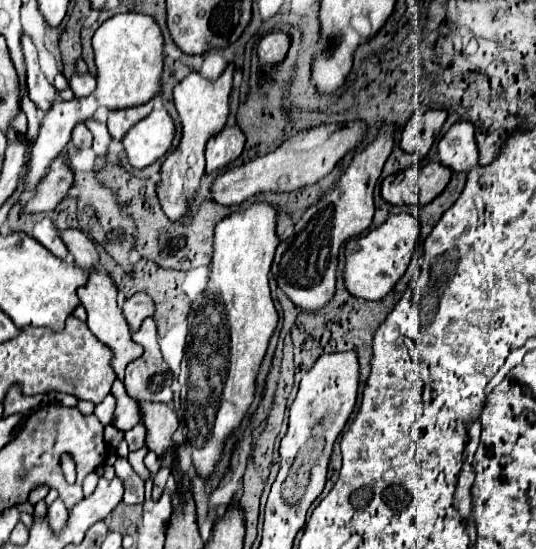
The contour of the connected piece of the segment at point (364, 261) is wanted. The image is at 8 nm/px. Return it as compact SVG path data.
M400 212L390 216L380 228L370 230L366 236L350 240L346 244L346 268L344 268L346 288L358 298L366 300L384 298L406 274L418 238L420 238L420 222L412 214Z

